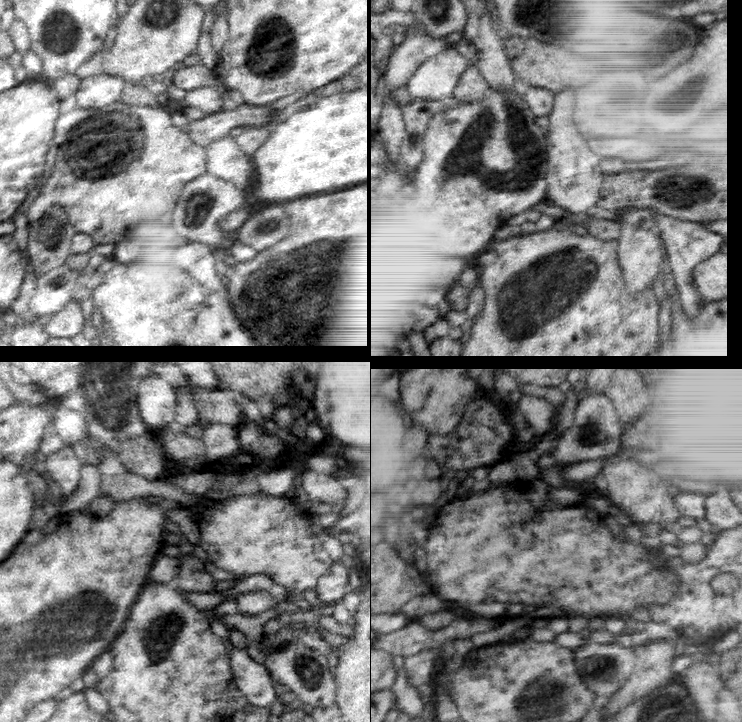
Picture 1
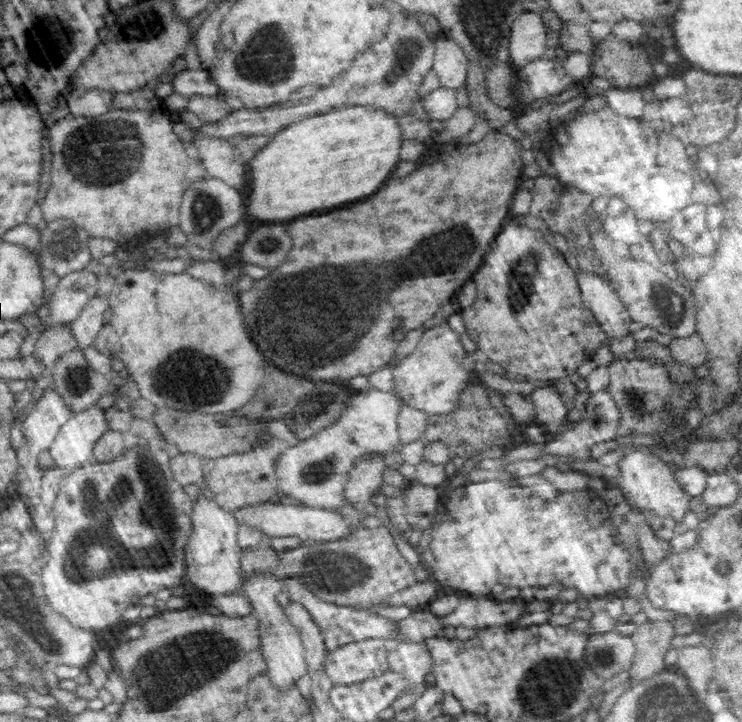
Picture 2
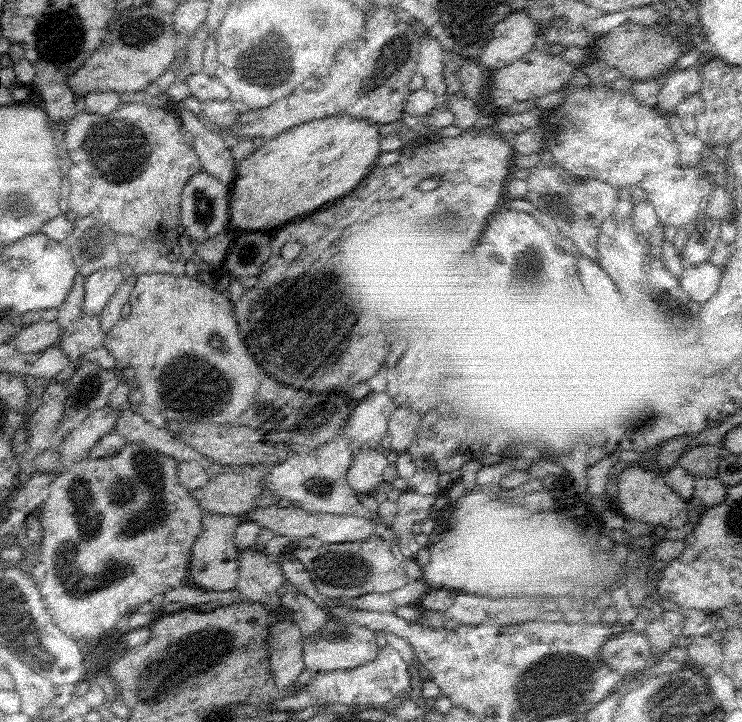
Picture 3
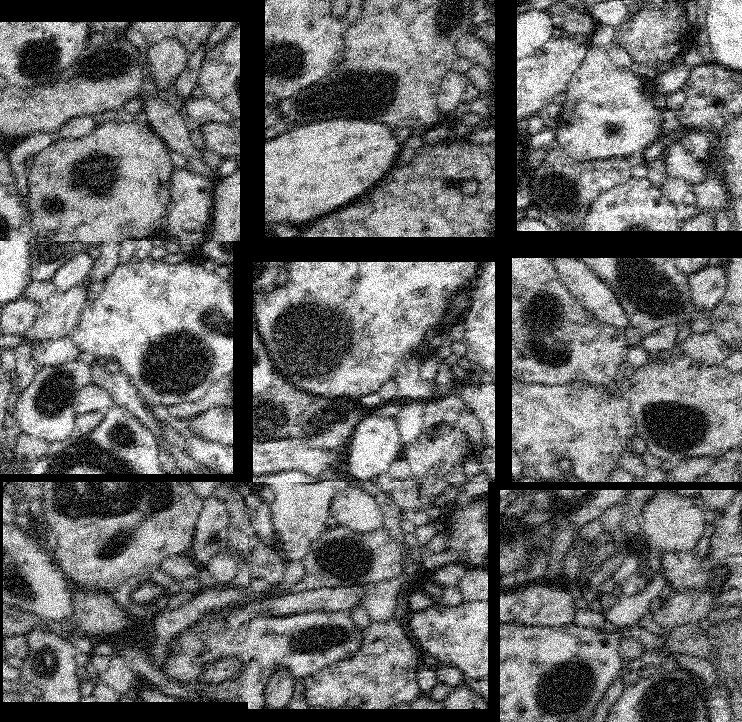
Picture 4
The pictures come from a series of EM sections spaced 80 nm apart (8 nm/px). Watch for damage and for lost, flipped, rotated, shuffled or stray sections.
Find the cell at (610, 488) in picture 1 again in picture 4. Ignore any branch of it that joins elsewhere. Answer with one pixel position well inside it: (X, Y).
(672, 523)

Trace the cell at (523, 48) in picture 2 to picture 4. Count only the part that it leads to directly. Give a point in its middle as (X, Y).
(525, 36)

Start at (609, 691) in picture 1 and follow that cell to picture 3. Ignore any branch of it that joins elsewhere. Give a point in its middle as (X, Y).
(628, 652)

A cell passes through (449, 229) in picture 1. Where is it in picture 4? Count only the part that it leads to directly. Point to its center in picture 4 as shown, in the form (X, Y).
(118, 495)

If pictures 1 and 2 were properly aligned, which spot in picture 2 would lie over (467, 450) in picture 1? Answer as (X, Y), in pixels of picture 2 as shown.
(474, 436)

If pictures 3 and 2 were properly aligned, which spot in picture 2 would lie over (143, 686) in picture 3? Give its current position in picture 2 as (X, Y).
(147, 680)

